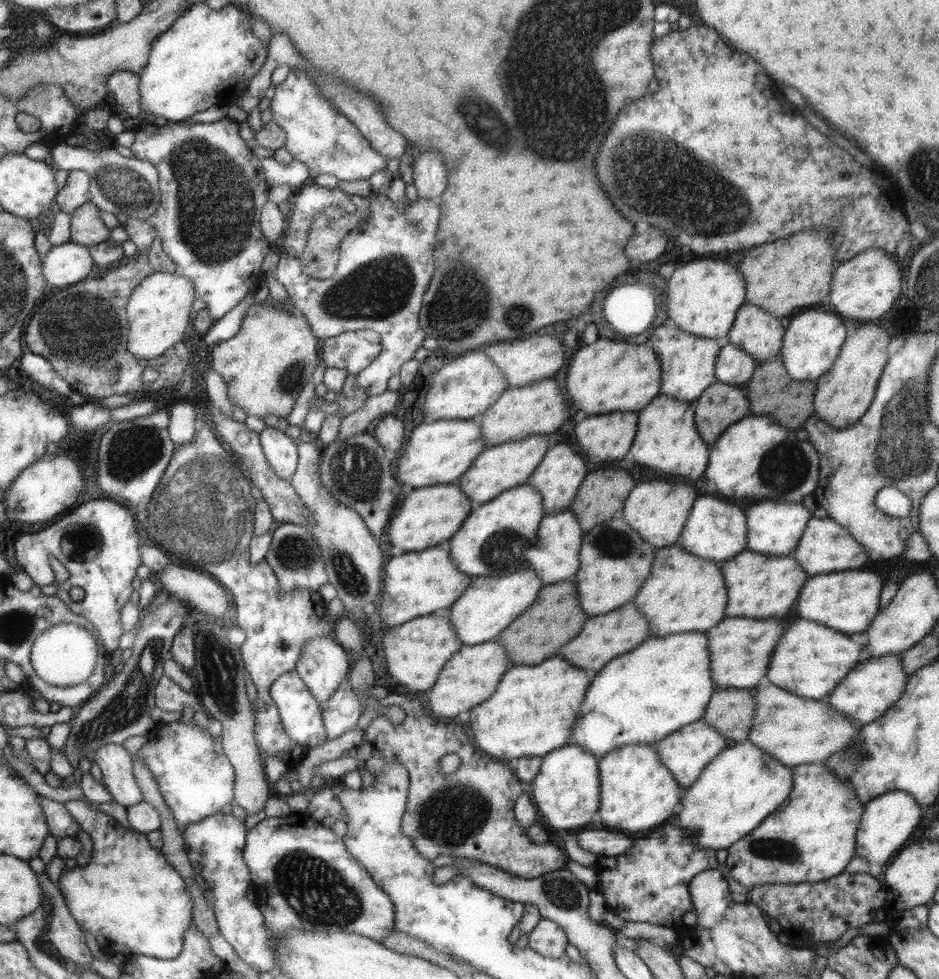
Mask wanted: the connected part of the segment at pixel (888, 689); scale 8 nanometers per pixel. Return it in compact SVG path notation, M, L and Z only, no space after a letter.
M886 654L880 658L864 658L838 683L826 701L834 710L850 716L854 722L867 725L881 718L902 697L910 675L906 674L901 654Z

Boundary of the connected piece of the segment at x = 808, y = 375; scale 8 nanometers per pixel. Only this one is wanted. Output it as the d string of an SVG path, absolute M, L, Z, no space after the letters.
M804 309L790 317L780 352L789 376L798 381L817 381L822 374L826 374L838 358L842 344L850 333L846 330L844 322L846 320L836 312L822 310Z

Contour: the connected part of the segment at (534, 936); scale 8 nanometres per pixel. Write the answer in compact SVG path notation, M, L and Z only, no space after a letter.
M541 918L527 936L530 948L546 958L562 958L567 955L566 946L569 942L566 931L554 921Z

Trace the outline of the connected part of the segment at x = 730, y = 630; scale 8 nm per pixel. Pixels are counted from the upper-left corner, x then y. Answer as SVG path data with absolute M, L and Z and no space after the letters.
M725 617L707 631L710 672L717 688L756 688L765 681L774 644L786 631L786 626L780 624L780 620L782 619L756 621L752 618Z

